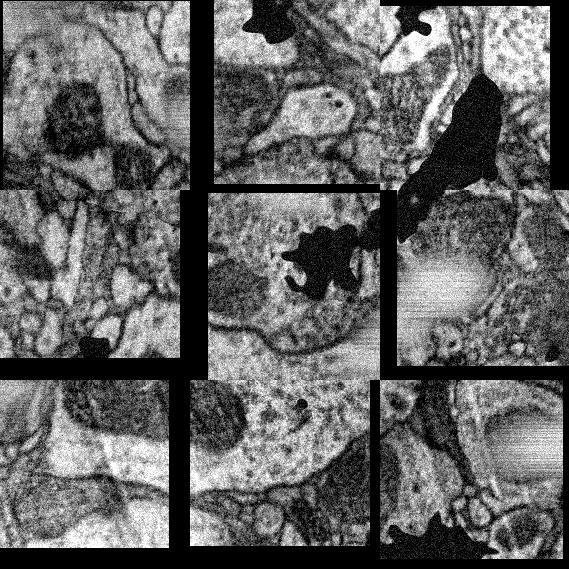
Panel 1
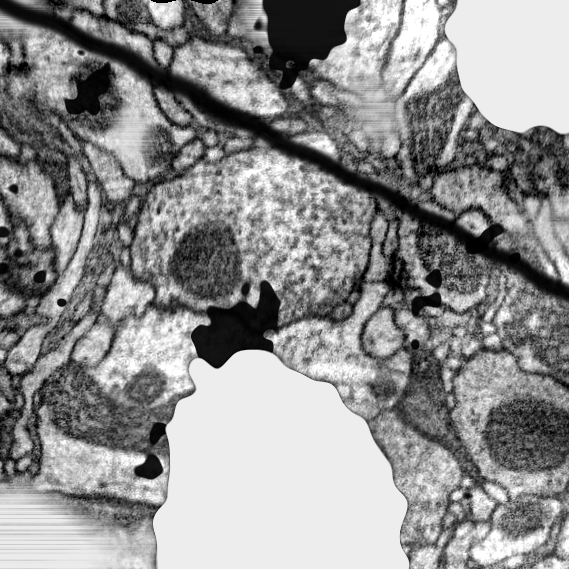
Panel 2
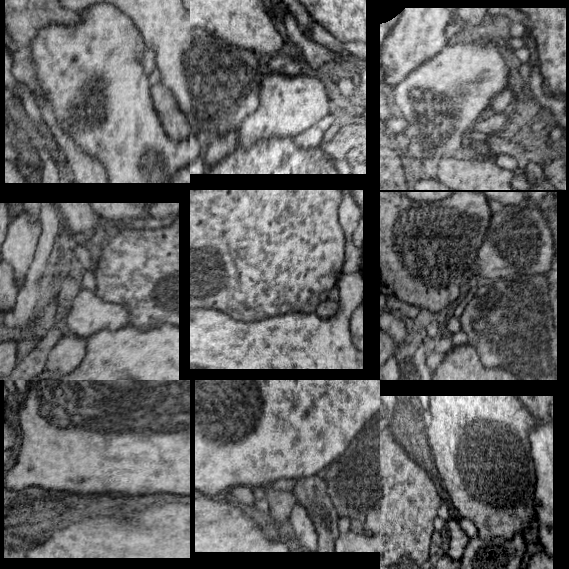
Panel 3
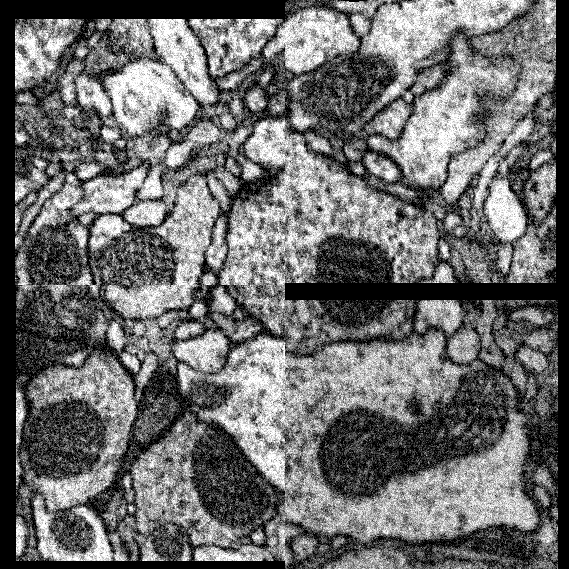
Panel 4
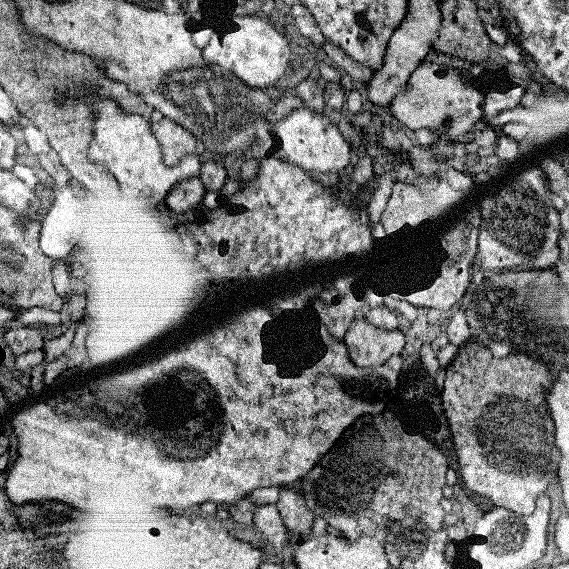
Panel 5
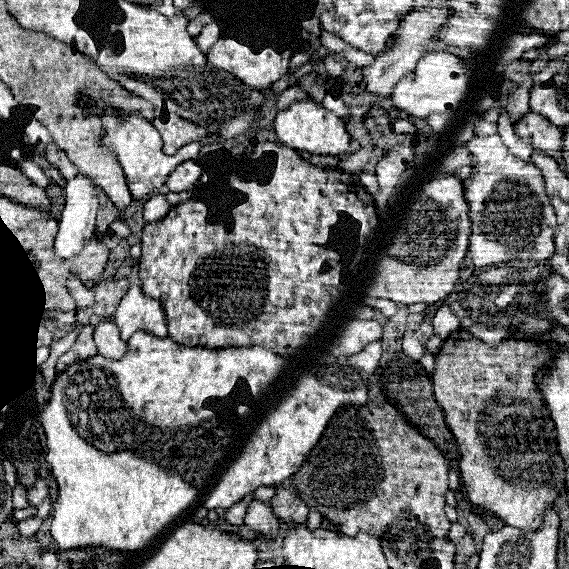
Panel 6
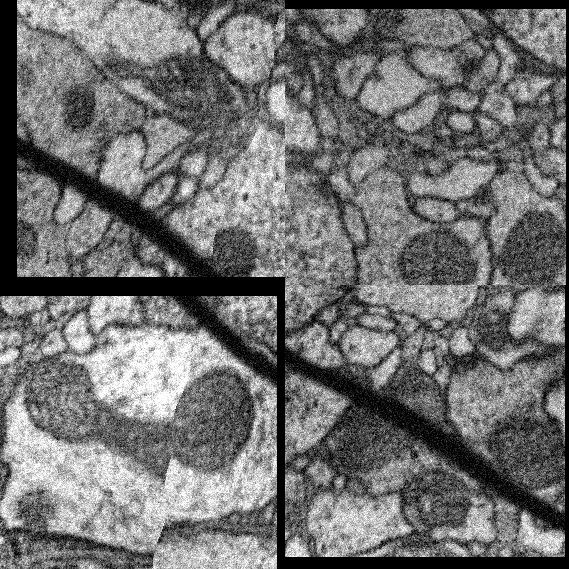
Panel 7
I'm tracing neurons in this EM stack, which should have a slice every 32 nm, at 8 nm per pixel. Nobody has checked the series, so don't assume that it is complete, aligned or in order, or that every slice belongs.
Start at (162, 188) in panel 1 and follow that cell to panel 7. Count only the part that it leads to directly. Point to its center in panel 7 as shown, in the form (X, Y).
(160, 192)

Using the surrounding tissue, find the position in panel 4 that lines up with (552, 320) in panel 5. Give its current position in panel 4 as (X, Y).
(24, 328)

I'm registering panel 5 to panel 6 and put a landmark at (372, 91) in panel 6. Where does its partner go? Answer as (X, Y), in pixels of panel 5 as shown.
(369, 104)

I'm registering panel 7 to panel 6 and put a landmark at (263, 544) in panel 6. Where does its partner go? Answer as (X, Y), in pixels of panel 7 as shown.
(291, 519)

